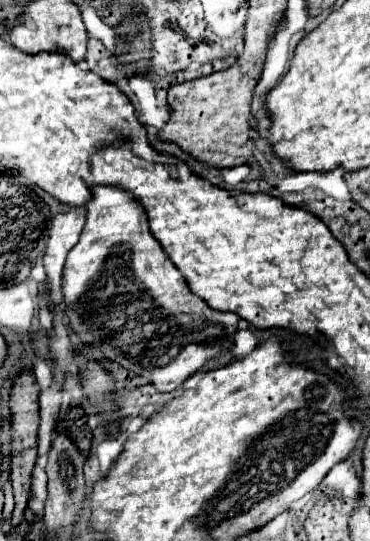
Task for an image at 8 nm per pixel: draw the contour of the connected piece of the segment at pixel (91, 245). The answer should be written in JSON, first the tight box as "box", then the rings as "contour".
{"box":[62,185,240,393],"contour":[[[96,185],[92,187],[92,195],[92,203],[86,205],[88,215],[80,241],[70,249],[64,265],[62,295],[66,303],[66,319],[80,335],[82,343],[96,343],[102,339],[100,353],[104,357],[130,371],[142,371],[144,379],[162,393],[174,391],[206,361],[232,349],[240,317],[212,309],[188,289],[178,267],[168,259],[162,245],[150,233],[144,209],[130,193],[118,187]]]}

